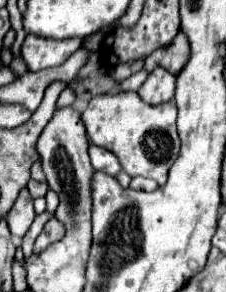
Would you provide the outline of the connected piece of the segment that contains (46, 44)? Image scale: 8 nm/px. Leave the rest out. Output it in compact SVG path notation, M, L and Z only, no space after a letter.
M27 34L21 48L21 56L33 72L61 66L73 52L81 48L81 42L83 40L49 40L37 34Z

